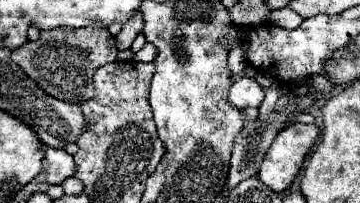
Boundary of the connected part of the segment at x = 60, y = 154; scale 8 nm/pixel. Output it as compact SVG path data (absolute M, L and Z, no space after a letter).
M45 149L45 169L47 169L47 181L51 185L61 185L65 179L75 175L75 161L73 157L63 149Z

